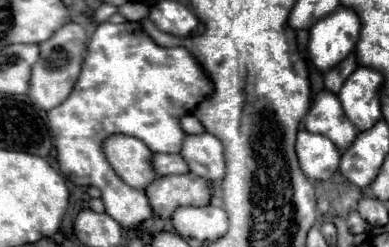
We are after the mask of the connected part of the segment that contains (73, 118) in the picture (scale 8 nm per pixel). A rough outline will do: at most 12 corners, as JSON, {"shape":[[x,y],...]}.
{"shape":[[98,24],[48,112],[60,172],[126,230],[152,216],[108,164],[110,134],[178,154],[212,94],[186,48]]}

